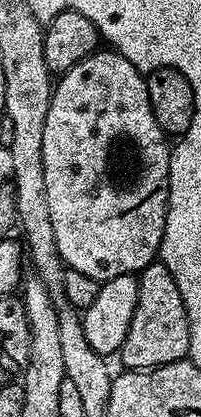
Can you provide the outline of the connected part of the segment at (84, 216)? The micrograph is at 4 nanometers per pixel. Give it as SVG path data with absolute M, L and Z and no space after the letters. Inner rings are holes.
M98 49L92 55L83 57L83 61L71 65L71 69L60 72L53 88L51 105L47 109L47 121L43 125L43 181L47 181L47 206L51 208L51 225L55 229L55 245L57 246L57 252L61 255L61 262L65 264L68 270L87 273L87 277L104 281L106 279L114 279L115 277L123 277L124 275L137 275L147 264L154 262L158 258L161 242L163 241L163 233L165 232L165 211L169 207L169 153L171 147L168 142L166 144L165 142L167 142L167 136L162 131L159 121L155 121L155 113L151 113L151 101L147 97L145 75L135 65L131 65L131 61L127 61L127 57L123 57L112 49Z

